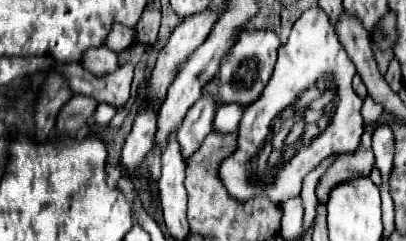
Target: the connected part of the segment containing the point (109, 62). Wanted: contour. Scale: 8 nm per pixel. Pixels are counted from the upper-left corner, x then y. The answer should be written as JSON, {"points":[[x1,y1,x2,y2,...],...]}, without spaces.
{"points":[[107,46,93,48,91,52,87,52,87,56,83,56,83,68,95,72,97,76,113,72,117,68,117,54]]}

